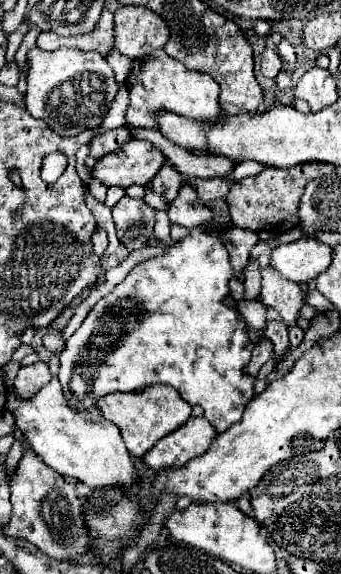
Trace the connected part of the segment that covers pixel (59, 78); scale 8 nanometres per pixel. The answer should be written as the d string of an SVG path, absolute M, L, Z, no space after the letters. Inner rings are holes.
M32 48L28 52L30 72L26 88L26 108L34 118L44 120L60 136L74 136L86 128L98 128L118 90L114 72L98 52L58 48L46 52Z

